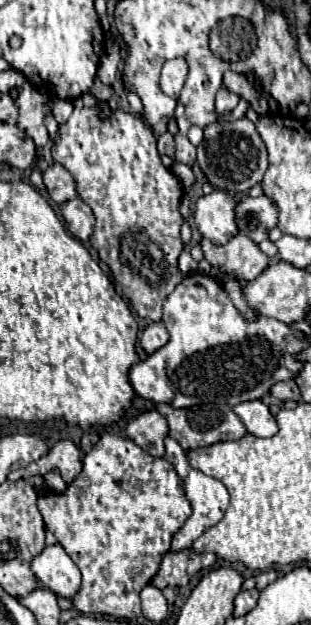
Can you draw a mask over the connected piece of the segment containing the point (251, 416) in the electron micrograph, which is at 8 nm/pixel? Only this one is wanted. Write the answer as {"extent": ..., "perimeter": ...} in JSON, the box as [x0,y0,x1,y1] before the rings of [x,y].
{"extent":[233,399,277,437],"perimeter":[[[253,399],[253,401],[239,403],[239,405],[233,407],[233,411],[245,423],[245,427],[251,435],[255,435],[255,437],[273,437],[277,433],[275,417],[271,415],[269,407],[263,401]]]}

